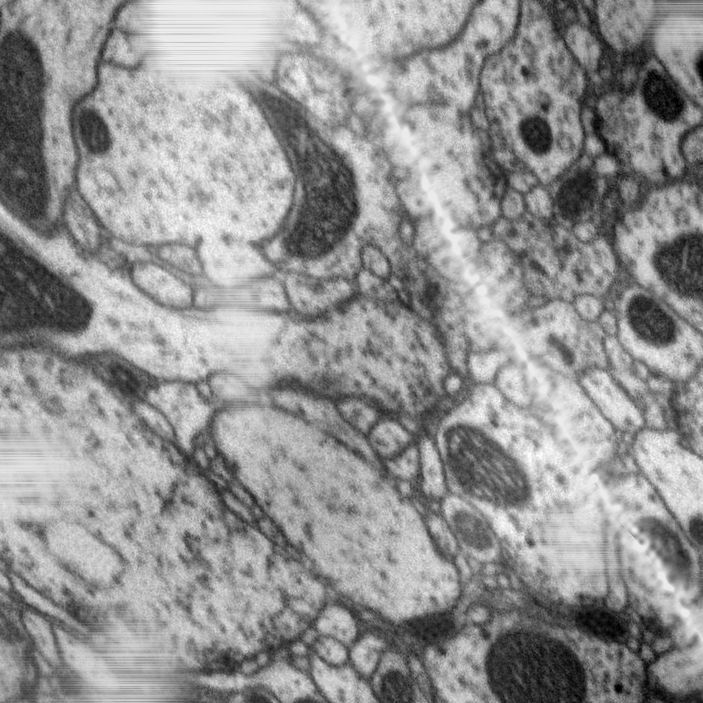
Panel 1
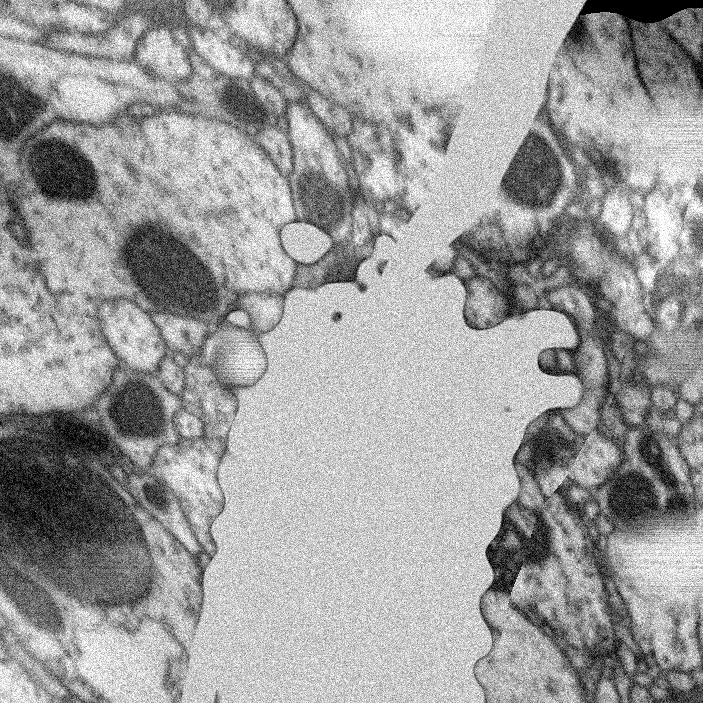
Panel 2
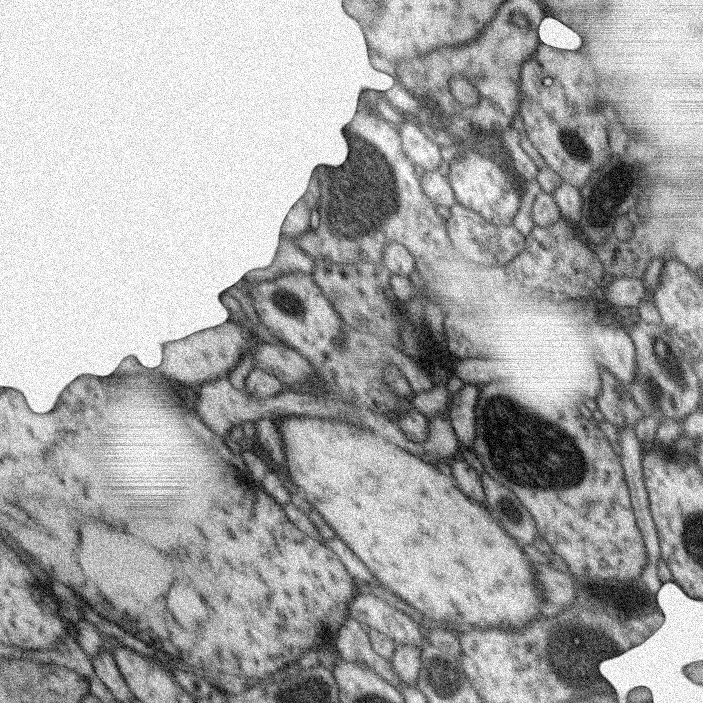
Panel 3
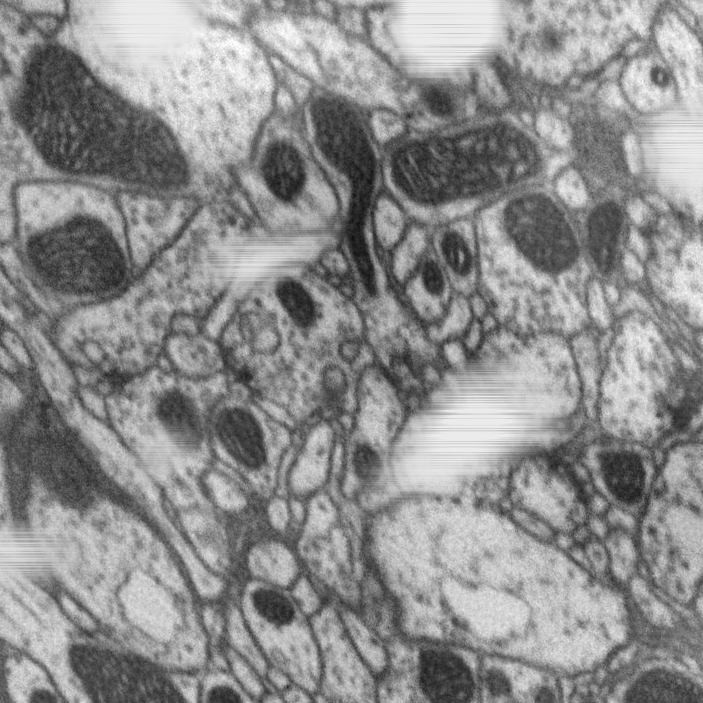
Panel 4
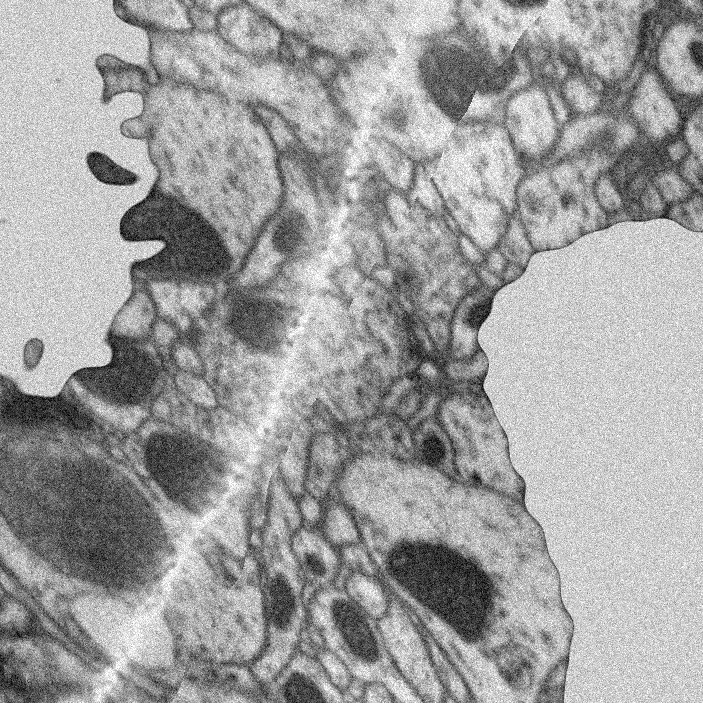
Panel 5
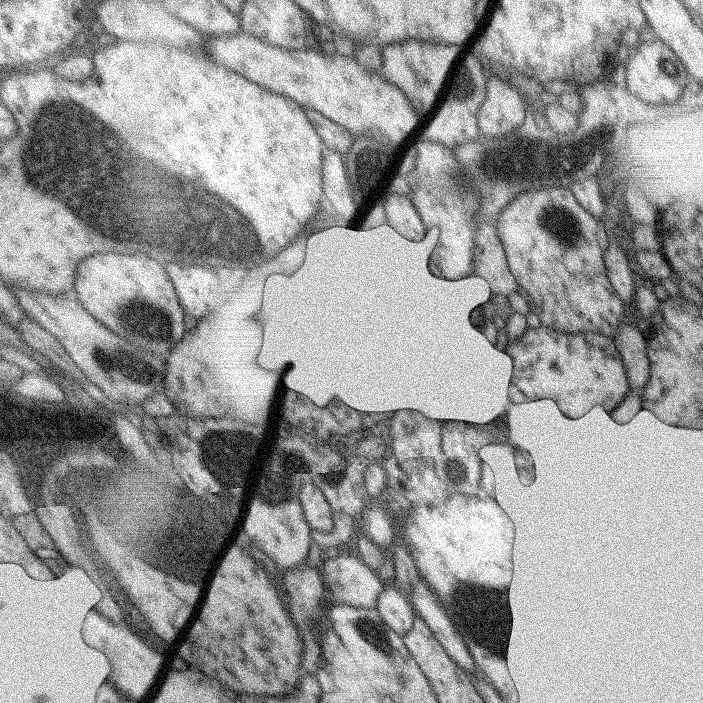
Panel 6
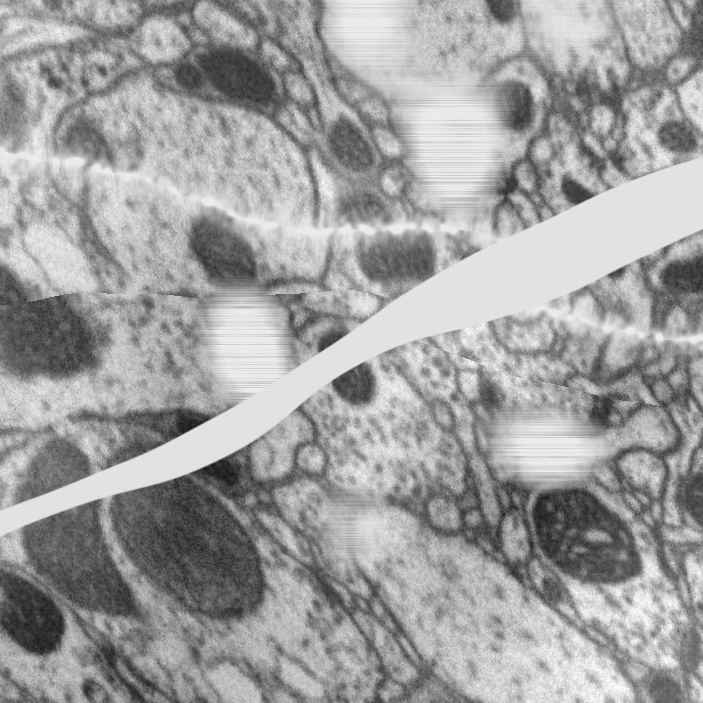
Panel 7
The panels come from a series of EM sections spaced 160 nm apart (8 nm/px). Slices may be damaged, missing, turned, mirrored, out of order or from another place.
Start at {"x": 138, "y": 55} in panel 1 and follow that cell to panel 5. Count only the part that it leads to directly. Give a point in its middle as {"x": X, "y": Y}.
{"x": 152, "y": 5}

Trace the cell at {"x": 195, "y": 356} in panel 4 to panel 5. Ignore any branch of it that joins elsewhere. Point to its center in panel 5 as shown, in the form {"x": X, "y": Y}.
{"x": 204, "y": 395}

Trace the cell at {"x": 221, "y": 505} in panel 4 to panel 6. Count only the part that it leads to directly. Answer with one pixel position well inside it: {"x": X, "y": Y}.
{"x": 318, "y": 510}

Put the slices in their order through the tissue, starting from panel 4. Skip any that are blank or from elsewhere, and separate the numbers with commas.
4, 6, 5, 2, 7, 3, 1

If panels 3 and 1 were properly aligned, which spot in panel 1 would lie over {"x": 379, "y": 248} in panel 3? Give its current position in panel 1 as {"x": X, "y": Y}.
{"x": 352, "y": 256}

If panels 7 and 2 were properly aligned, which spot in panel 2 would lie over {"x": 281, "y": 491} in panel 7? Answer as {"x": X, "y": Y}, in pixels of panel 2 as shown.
{"x": 156, "y": 460}

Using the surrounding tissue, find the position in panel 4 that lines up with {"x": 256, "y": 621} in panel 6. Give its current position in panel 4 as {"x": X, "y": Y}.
{"x": 161, "y": 585}

